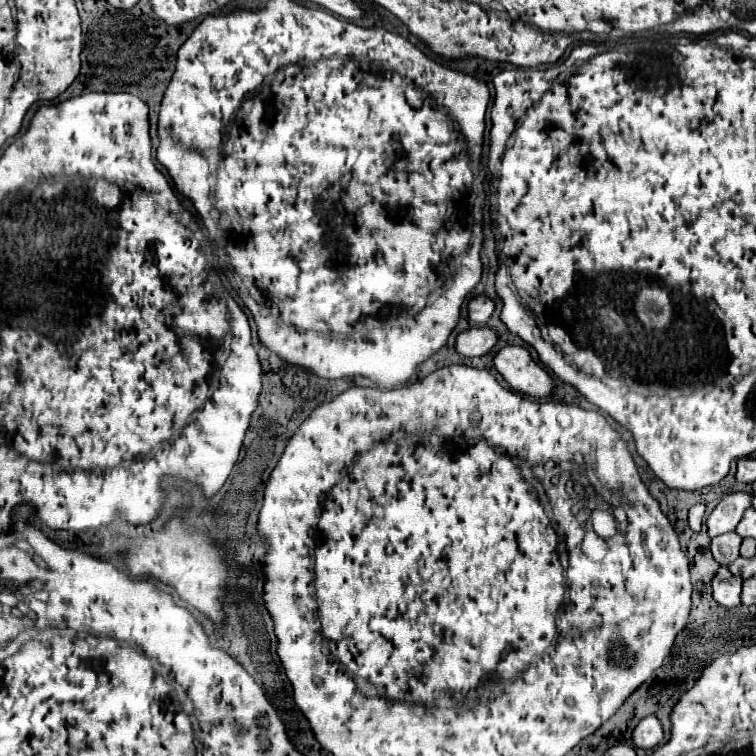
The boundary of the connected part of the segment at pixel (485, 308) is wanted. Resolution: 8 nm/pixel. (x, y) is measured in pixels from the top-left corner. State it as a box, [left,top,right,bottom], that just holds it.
[467,295,495,325]

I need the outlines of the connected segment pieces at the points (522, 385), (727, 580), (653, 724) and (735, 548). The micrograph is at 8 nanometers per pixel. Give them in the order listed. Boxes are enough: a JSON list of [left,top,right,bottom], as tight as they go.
[[493,347,555,397],[713,567,741,607],[631,715,665,749],[711,531,743,565]]

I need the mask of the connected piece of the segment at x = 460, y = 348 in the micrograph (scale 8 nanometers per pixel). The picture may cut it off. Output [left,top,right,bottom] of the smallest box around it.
[455,327,497,357]

